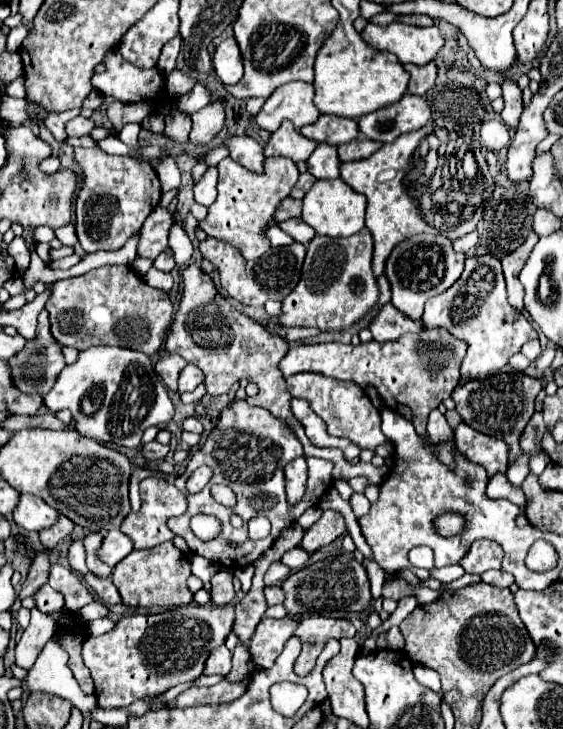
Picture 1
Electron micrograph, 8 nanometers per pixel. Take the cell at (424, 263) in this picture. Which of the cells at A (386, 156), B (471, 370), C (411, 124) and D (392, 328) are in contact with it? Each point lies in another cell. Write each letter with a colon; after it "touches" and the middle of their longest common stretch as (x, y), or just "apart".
A: touches (399, 243)
B: touches (444, 290)
C: apart
D: touches (403, 313)

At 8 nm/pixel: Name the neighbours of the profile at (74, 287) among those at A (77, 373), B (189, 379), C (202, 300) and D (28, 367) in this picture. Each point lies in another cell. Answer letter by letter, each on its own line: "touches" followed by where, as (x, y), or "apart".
A: touches (116, 345)
B: apart
C: touches (170, 324)
D: touches (49, 328)

